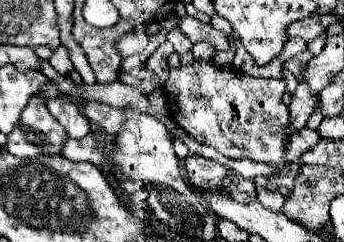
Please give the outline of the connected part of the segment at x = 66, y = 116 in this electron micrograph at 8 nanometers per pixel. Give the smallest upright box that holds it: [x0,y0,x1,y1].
[45,96,91,138]

